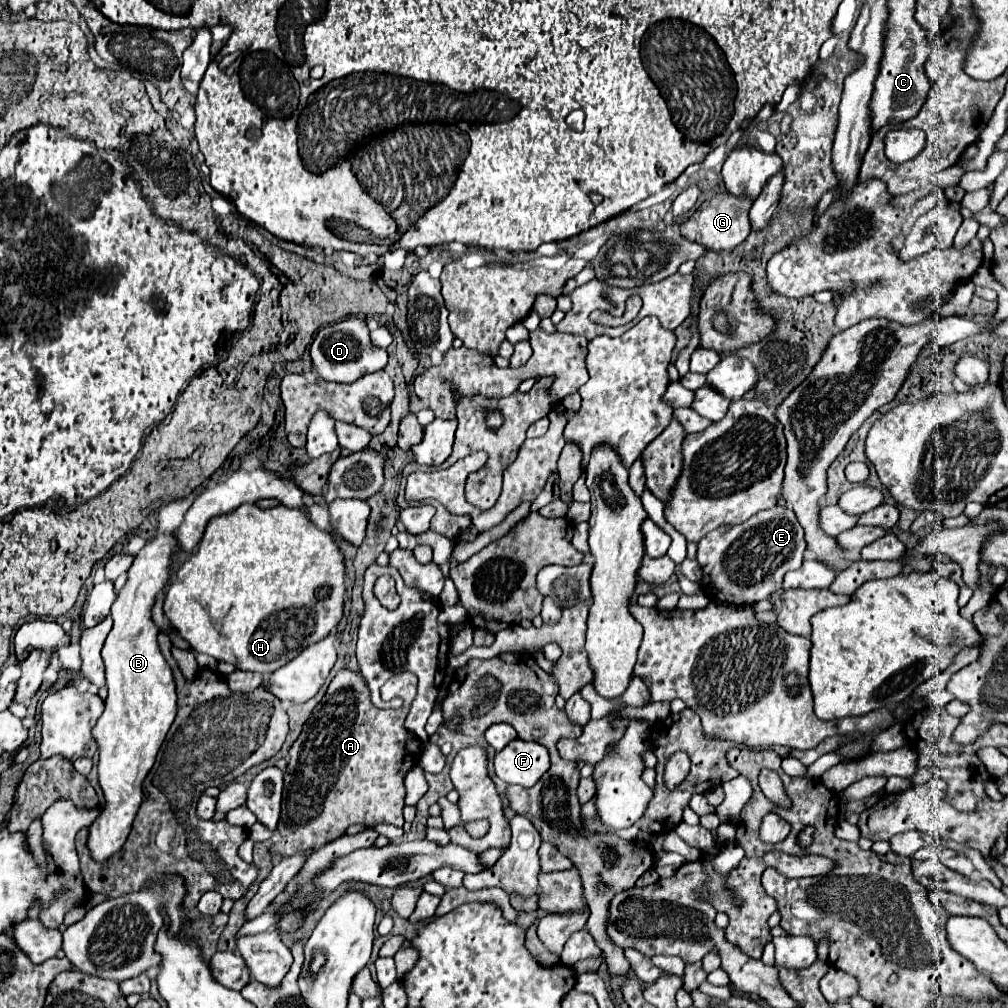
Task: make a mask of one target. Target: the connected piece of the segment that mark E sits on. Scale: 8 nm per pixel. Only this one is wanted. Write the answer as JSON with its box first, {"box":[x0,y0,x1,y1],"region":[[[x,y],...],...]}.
{"box":[696,505,804,607],"region":[[[776,505],[774,509],[758,511],[742,525],[734,525],[724,533],[708,533],[698,543],[696,559],[702,567],[700,589],[710,601],[736,607],[770,599],[776,591],[782,591],[786,571],[802,565],[804,549],[804,529],[790,509]]]}

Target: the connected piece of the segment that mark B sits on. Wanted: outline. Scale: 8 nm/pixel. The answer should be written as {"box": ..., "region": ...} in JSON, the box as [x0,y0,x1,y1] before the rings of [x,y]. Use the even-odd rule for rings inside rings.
{"box":[88,533,176,863],"region":[[[172,533],[160,535],[150,541],[134,559],[128,581],[116,595],[110,617],[114,621],[102,649],[106,667],[108,697],[104,713],[96,721],[92,735],[98,743],[98,783],[104,793],[104,807],[96,821],[88,827],[88,851],[96,863],[108,861],[126,843],[132,821],[144,799],[142,781],[152,769],[158,749],[166,739],[166,733],[176,717],[176,687],[174,677],[164,661],[156,635],[158,627],[150,619],[154,597],[164,589],[168,581],[168,569],[176,541]]]}

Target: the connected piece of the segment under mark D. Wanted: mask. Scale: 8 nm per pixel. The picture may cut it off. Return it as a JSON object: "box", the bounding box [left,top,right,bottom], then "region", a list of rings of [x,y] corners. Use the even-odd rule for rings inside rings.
{"box":[310,317,388,383],"region":[[[354,317],[320,329],[310,347],[310,357],[312,357],[312,365],[314,365],[316,373],[324,381],[334,381],[334,383],[354,383],[368,373],[384,369],[384,365],[388,363],[386,349],[374,347],[370,343],[366,323],[360,319],[354,319]]]}

